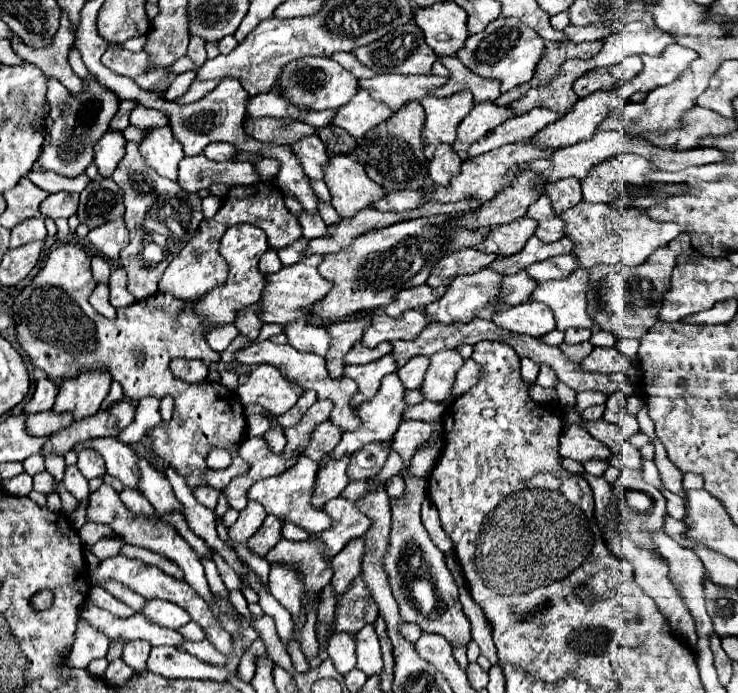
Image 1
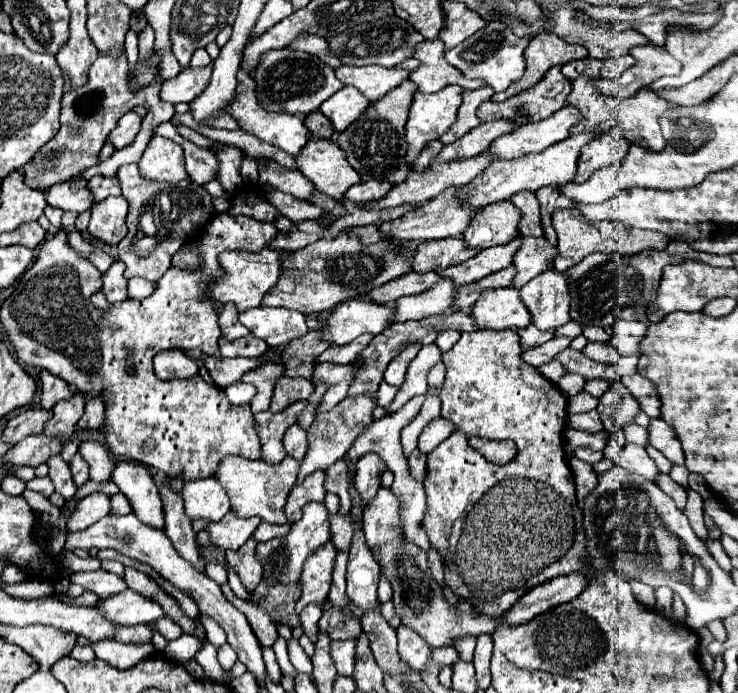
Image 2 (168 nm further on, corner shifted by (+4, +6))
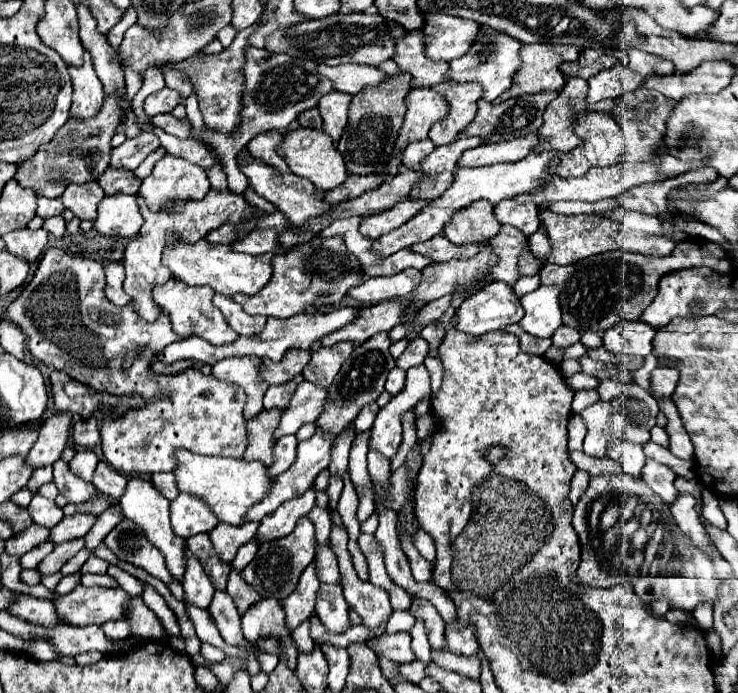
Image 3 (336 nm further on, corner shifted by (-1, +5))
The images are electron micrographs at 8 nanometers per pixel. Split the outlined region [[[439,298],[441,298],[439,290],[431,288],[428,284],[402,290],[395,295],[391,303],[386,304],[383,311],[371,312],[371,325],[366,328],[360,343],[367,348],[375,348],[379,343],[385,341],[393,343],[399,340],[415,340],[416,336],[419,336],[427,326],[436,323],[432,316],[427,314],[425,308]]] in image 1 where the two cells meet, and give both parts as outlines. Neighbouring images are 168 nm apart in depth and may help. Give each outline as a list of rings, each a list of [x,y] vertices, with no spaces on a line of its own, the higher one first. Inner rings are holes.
[[[428,284],[405,289],[395,295],[391,303],[386,304],[383,313],[391,318],[399,318],[403,313],[412,308],[426,308],[428,304],[441,298],[437,288]]]
[[[412,308],[399,318],[391,318],[383,311],[371,312],[368,325],[360,343],[367,348],[375,348],[379,343],[399,340],[413,341],[427,326],[436,323],[424,308]]]

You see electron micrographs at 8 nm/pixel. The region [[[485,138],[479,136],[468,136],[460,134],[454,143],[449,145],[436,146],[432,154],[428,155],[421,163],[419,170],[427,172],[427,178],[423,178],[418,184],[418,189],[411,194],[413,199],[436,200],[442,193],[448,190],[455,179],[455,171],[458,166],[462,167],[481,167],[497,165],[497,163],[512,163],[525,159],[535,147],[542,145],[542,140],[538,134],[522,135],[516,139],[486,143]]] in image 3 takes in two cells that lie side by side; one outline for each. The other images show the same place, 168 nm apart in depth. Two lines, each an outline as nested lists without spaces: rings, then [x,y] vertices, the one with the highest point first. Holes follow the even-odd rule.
[[[460,134],[459,138],[454,143],[449,145],[436,146],[436,149],[432,151],[432,154],[428,155],[424,162],[421,163],[419,170],[427,172],[427,178],[423,178],[418,184],[418,189],[414,190],[411,194],[413,199],[425,199],[425,200],[436,200],[442,193],[448,190],[451,183],[455,179],[455,171],[459,166],[459,161],[462,158],[464,151],[468,149],[474,149],[479,145],[485,144],[487,140],[479,136],[468,136]]]
[[[538,134],[522,135],[508,141],[485,143],[464,151],[459,166],[481,167],[520,161],[535,152],[535,147],[539,145],[542,145],[542,140]]]

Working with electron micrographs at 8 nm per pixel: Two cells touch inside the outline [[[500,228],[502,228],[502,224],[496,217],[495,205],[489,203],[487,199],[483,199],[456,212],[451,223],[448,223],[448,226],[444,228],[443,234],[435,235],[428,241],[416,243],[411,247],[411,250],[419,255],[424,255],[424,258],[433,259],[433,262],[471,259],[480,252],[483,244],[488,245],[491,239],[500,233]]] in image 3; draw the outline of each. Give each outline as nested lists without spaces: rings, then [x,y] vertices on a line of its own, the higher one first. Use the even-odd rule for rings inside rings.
[[[483,199],[456,212],[443,234],[455,245],[483,246],[500,233],[500,228],[502,224],[496,217],[495,205]]]
[[[435,235],[432,239],[421,243],[416,243],[411,247],[419,255],[424,258],[433,259],[433,262],[448,262],[451,260],[471,259],[480,252],[481,246],[475,244],[455,245],[452,241],[444,236]]]

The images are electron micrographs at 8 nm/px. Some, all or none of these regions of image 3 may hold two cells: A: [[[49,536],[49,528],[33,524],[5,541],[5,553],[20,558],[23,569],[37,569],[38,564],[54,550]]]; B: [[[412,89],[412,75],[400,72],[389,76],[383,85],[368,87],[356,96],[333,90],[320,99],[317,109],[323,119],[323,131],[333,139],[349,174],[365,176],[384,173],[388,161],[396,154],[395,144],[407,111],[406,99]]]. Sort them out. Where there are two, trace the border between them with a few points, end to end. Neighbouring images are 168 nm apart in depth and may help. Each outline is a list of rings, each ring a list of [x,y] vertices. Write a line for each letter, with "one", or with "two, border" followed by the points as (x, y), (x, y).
A: two, border (48, 541), (40, 543), (18, 557)
B: two, border (353, 96), (349, 104), (347, 123), (336, 144)

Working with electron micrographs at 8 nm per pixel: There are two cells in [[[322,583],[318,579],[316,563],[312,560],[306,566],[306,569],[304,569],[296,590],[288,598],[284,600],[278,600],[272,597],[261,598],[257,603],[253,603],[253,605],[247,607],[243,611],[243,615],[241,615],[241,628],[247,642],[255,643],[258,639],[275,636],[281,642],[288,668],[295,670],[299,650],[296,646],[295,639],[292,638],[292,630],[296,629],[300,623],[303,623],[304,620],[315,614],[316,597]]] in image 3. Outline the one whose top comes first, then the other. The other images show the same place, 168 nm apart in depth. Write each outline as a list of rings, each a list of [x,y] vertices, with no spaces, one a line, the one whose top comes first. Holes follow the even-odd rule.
[[[312,560],[302,573],[296,590],[288,598],[281,600],[286,612],[287,626],[292,632],[300,623],[315,614],[316,597],[322,585]]]
[[[261,598],[247,607],[241,615],[241,628],[248,643],[275,636],[281,642],[288,668],[295,670],[299,650],[287,626],[286,612],[281,600]]]

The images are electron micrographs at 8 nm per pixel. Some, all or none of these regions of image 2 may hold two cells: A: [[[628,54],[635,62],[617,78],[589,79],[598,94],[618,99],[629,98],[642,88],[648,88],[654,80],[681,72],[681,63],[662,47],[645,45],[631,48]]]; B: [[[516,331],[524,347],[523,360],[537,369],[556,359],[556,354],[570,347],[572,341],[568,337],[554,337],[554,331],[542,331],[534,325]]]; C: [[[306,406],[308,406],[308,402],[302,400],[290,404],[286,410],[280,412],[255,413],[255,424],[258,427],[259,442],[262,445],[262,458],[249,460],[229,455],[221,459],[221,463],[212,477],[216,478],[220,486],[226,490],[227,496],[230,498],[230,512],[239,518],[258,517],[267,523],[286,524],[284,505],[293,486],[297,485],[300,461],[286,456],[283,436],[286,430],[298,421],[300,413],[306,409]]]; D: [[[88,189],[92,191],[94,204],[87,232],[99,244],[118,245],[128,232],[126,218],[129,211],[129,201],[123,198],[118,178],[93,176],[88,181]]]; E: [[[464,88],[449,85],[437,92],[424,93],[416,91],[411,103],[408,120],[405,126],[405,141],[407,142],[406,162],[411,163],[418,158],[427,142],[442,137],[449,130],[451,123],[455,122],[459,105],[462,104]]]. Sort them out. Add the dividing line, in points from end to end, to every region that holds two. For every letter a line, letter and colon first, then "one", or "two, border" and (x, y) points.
A: one
B: two, border (554, 337), (539, 345), (524, 349)
C: two, border (285, 455), (277, 463), (268, 463), (259, 459)
D: two, border (122, 195), (105, 197), (100, 201), (94, 202)
E: one

